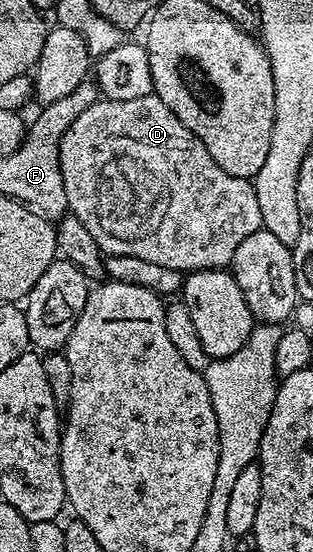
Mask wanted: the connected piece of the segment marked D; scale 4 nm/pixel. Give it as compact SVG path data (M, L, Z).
M155 93L150 96L138 96L138 100L98 100L66 128L66 132L60 138L60 167L62 168L62 184L66 184L66 200L70 213L82 220L90 231L90 236L99 244L105 255L111 256L138 256L142 260L151 260L154 264L162 264L162 268L174 268L181 272L193 270L222 270L231 267L234 251L238 244L246 240L254 232L263 227L262 208L258 208L258 192L255 185L249 179L230 176L226 168L218 168L214 156L206 152L206 144L162 104L162 100L156 97Z

